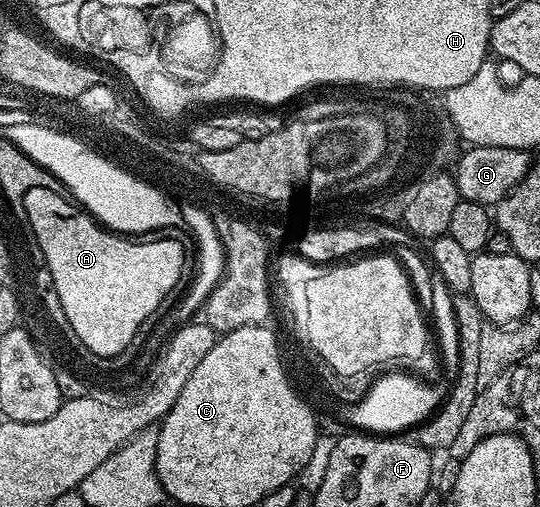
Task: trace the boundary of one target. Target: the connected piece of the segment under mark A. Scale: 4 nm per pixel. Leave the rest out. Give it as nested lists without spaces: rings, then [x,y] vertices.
[[[51,191],[30,195],[26,218],[28,230],[33,231],[37,239],[37,248],[42,256],[40,259],[51,272],[63,314],[79,336],[79,342],[98,358],[110,358],[125,352],[143,318],[150,317],[151,312],[167,297],[167,292],[179,281],[183,267],[181,248],[177,248],[177,244],[145,244],[145,248],[137,248],[137,244],[109,240],[109,236],[101,236],[94,217],[77,216],[69,204],[61,204],[61,200],[56,200]]]

